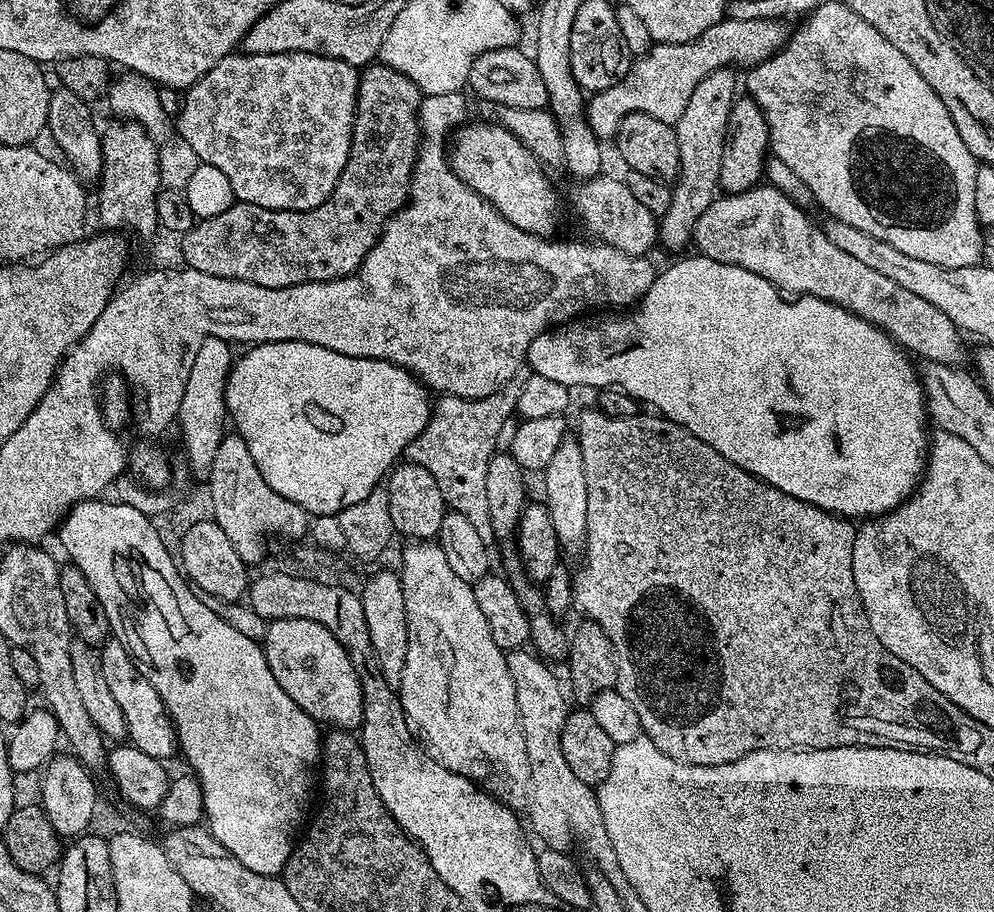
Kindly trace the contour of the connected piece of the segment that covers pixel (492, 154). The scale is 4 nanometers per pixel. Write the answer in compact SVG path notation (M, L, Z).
M499 122L472 123L465 123L455 133L456 141L453 144L451 141L450 163L454 175L466 182L466 186L474 189L483 200L489 200L511 224L518 226L518 230L551 237L556 228L560 200L547 174L540 169L537 153Z

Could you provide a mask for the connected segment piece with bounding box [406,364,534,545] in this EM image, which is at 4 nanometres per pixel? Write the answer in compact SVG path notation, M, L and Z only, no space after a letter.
M527 364L507 380L494 394L482 399L462 399L457 396L439 397L440 401L432 404L432 415L428 424L409 442L406 456L409 461L434 474L434 482L438 482L438 490L442 490L445 505L451 511L462 514L469 519L474 530L478 530L482 542L493 543L490 514L486 510L486 488L482 488L482 476L486 476L486 468L492 455L490 446L498 442L506 420L515 415L518 397L522 387L534 375Z

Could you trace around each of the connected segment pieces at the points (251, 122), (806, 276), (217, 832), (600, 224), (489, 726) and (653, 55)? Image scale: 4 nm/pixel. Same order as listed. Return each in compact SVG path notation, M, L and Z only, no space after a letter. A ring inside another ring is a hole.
M287 52L286 54L230 54L222 58L196 84L183 93L184 105L180 108L180 124L178 120L178 136L190 144L197 154L200 163L218 166L222 174L230 182L233 197L241 204L253 204L279 212L309 212L316 208L334 190L346 162L352 156L352 131L354 130L354 114L356 113L356 99L360 85L360 72L357 65L347 64L338 58L326 58L318 54L305 52Z
M757 186L748 188L745 192L720 194L710 206L706 206L702 218L698 218L692 244L699 255L714 262L750 270L750 274L766 278L766 282L779 288L781 293L795 294L797 297L813 296L842 306L847 312L852 312L858 318L881 328L891 340L895 340L913 357L922 356L922 360L926 362L953 366L965 363L965 337L956 324L950 322L950 318L946 318L942 310L938 310L938 306L925 302L918 298L918 294L913 294L911 290L905 290L890 278L876 273L871 266L866 266L866 262L858 262L858 258L838 250L838 246L834 246L834 242L830 242L830 238L824 233L823 227L819 223L816 225L804 212L807 211L786 194L782 194L782 190L771 186Z
M97 498L95 500L83 500L80 504L75 504L71 512L60 521L58 525L58 537L60 544L64 547L64 552L69 556L71 563L86 574L90 586L94 586L94 594L98 594L98 602L106 610L106 618L111 635L119 640L128 650L128 655L136 662L136 669L139 670L158 690L158 698L168 711L168 717L172 720L172 725L176 728L176 738L179 751L184 752L188 759L191 771L202 786L204 795L204 814L206 817L206 827L211 832L213 838L225 848L246 870L254 870L254 874L263 876L279 877L284 871L284 863L288 861L294 847L294 837L301 831L305 823L304 811L308 808L308 799L312 796L312 779L317 779L317 765L322 760L322 731L321 725L312 719L282 686L278 686L278 678L270 674L270 666L266 662L266 654L263 647L257 641L246 638L241 631L234 630L230 623L214 614L209 607L204 606L192 593L192 584L182 575L177 561L168 553L168 548L164 545L164 540L160 537L160 532L155 528L153 517L142 514L139 510L134 510L133 506L128 506L119 502L111 504L108 498Z
M601 174L585 182L577 183L576 186L576 208L580 211L580 220L596 235L593 237L599 243L609 244L611 248L617 248L631 256L648 256L651 248L657 247L657 217L652 216L650 210L646 210L646 206L642 206L642 202L638 202L638 198L634 198L634 194L630 194L627 183L623 179L611 180L607 174Z
M412 542L404 552L404 561L398 567L398 575L402 582L402 598L406 598L406 626L408 627L408 649L406 650L406 666L402 670L402 678L398 685L400 706L411 727L417 733L420 732L428 739L427 751L442 766L450 771L457 772L467 780L475 780L479 787L483 788L490 796L496 797L500 803L513 810L527 809L530 804L530 789L532 787L532 775L530 774L530 758L526 754L526 738L522 734L522 722L518 714L518 698L514 694L514 678L510 678L508 658L505 649L494 642L494 634L490 634L490 622L482 615L482 609L478 607L478 598L474 598L474 587L462 582L458 574L454 574L450 562L446 562L444 549L436 542Z
M725 18L710 26L699 40L681 44L653 43L648 55L639 57L614 87L595 93L587 101L587 122L599 138L615 137L622 120L635 112L650 114L650 118L658 118L674 126L686 111L690 94L694 94L698 82L702 82L706 74L714 74L714 70L732 68L736 64L748 70L768 60L788 41L790 28L787 26L783 19L736 21Z

